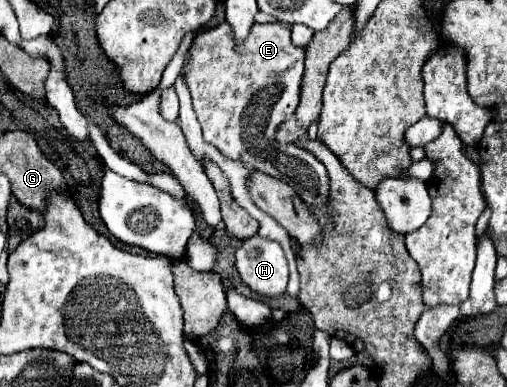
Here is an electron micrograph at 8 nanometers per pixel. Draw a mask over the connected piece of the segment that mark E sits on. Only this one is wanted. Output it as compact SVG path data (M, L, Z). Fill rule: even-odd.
M228 21L220 23L218 27L200 33L190 51L188 51L188 61L184 65L186 73L186 83L192 93L192 103L194 111L198 115L198 121L204 131L204 139L218 147L224 155L232 159L246 159L256 171L268 173L276 179L282 179L294 191L300 195L304 203L310 207L322 207L326 211L326 203L330 203L330 179L328 171L314 157L314 153L304 151L300 145L290 143L290 145L280 145L274 141L278 127L285 121L287 115L296 111L298 107L298 87L300 79L304 73L304 49L294 47L290 41L290 27L280 25L280 23L254 23L248 37L238 43L232 35L232 27Z

